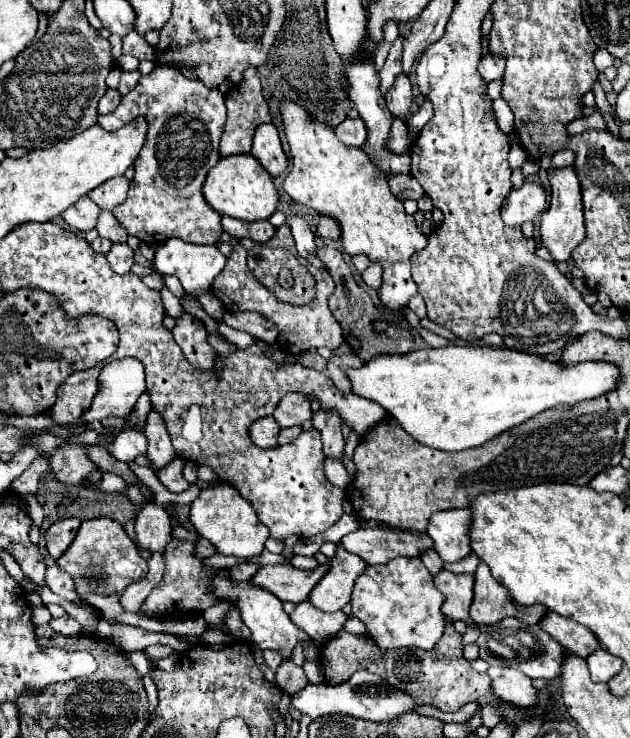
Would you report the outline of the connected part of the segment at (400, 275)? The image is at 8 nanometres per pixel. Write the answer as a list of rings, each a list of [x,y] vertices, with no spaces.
[[[289,100],[283,102],[281,114],[283,114],[285,134],[287,134],[287,140],[291,146],[291,154],[293,154],[293,168],[283,182],[285,192],[297,204],[307,206],[307,208],[319,212],[321,216],[329,216],[329,218],[337,220],[339,228],[341,228],[343,250],[347,254],[351,254],[351,256],[365,254],[371,262],[381,264],[383,284],[379,288],[379,300],[391,314],[403,316],[409,300],[417,294],[417,284],[411,278],[411,256],[427,246],[427,236],[423,232],[419,232],[415,218],[405,214],[403,202],[399,202],[389,192],[389,186],[381,180],[383,178],[381,172],[375,170],[375,166],[371,164],[371,160],[367,158],[367,154],[361,148],[349,148],[343,142],[339,142],[339,138],[335,136],[335,132],[329,126],[313,122],[309,112],[295,102],[289,102]]]

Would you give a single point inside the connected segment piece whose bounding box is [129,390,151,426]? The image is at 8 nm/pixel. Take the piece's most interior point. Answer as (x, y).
(142, 407)

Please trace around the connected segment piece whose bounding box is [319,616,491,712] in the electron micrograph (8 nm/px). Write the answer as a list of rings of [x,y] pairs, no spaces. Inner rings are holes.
[[[445,616],[445,634],[441,636],[441,640],[433,650],[417,650],[417,648],[377,650],[377,646],[373,646],[369,638],[351,634],[347,630],[339,630],[321,648],[319,662],[323,666],[325,680],[329,684],[345,682],[353,672],[365,668],[381,676],[391,686],[405,692],[413,692],[413,696],[421,696],[425,702],[443,712],[457,712],[463,704],[477,702],[491,690],[489,676],[475,672],[471,668],[471,662],[463,658],[463,636],[453,628],[453,620],[449,620],[449,616]]]

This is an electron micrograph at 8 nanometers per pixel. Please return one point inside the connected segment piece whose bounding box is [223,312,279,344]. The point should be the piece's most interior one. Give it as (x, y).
(251, 322)

